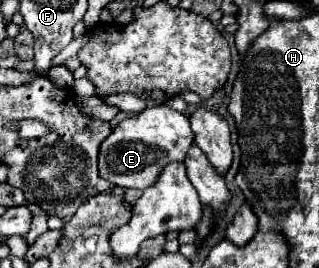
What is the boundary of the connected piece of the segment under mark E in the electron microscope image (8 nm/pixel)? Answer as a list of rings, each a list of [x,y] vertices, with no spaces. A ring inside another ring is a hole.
[[[156,106],[122,120],[112,134],[100,144],[98,154],[98,174],[120,188],[140,188],[146,190],[154,184],[160,170],[168,162],[182,162],[194,144],[194,132],[184,114],[168,108]]]

